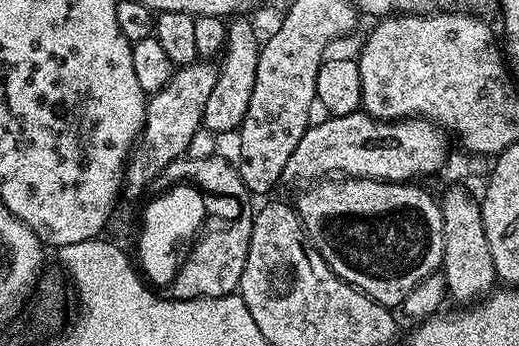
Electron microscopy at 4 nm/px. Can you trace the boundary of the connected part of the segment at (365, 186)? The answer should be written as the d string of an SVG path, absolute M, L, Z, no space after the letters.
M344 177L337 179L322 179L309 187L303 188L302 193L296 200L298 217L302 220L302 225L306 228L306 233L310 237L311 243L316 247L316 251L328 263L330 270L337 277L344 279L349 285L359 289L362 293L367 293L376 303L387 307L395 307L401 303L405 297L409 298L413 294L415 287L421 283L428 275L439 272L442 256L444 255L444 219L442 218L442 206L430 193L425 193L418 186L418 183L403 183L401 181L377 181L371 177Z

